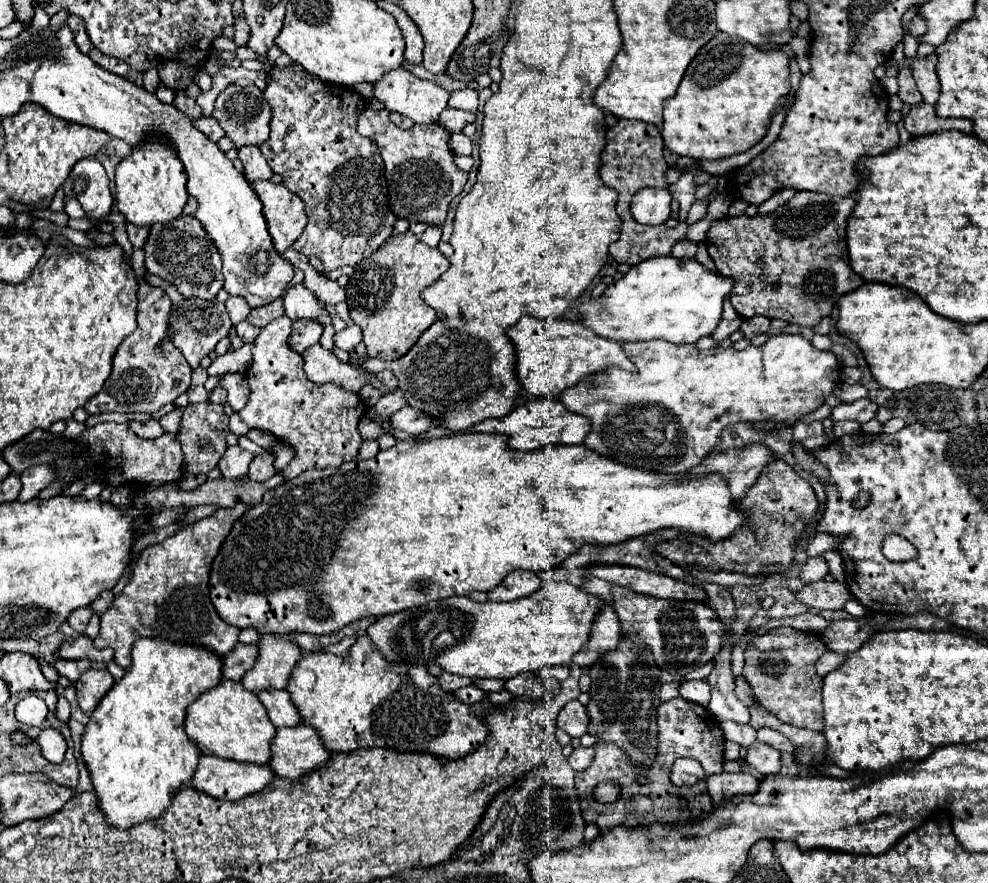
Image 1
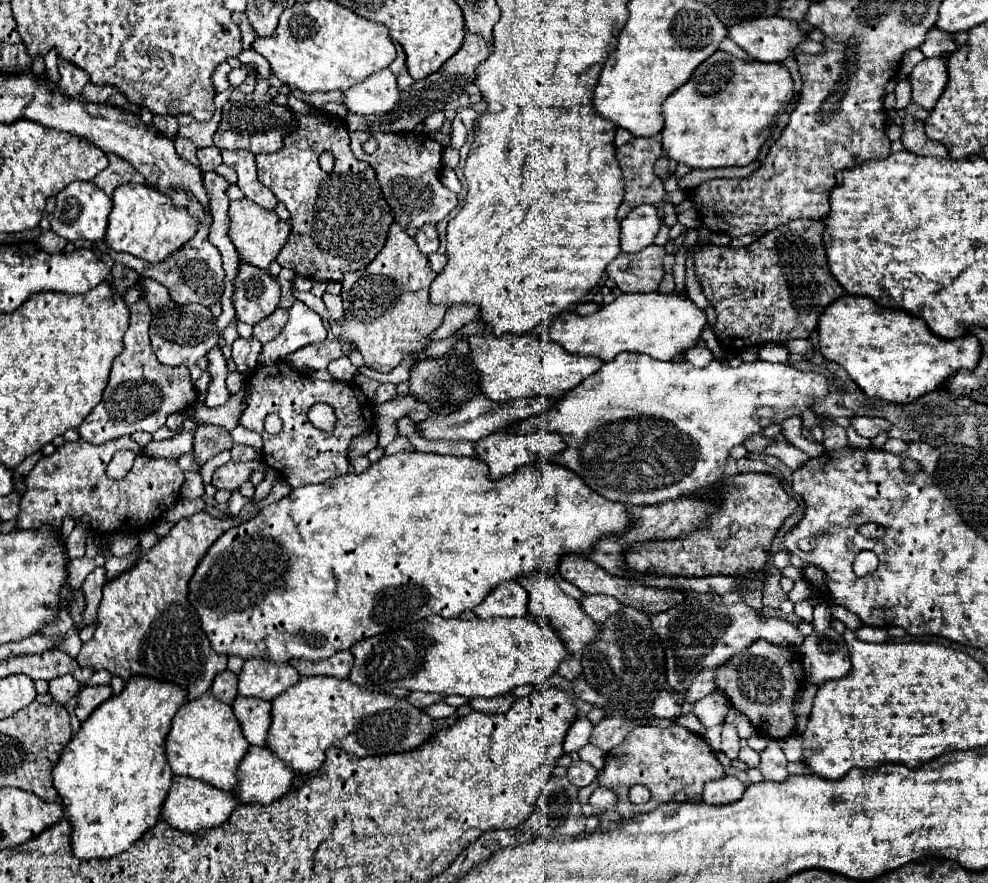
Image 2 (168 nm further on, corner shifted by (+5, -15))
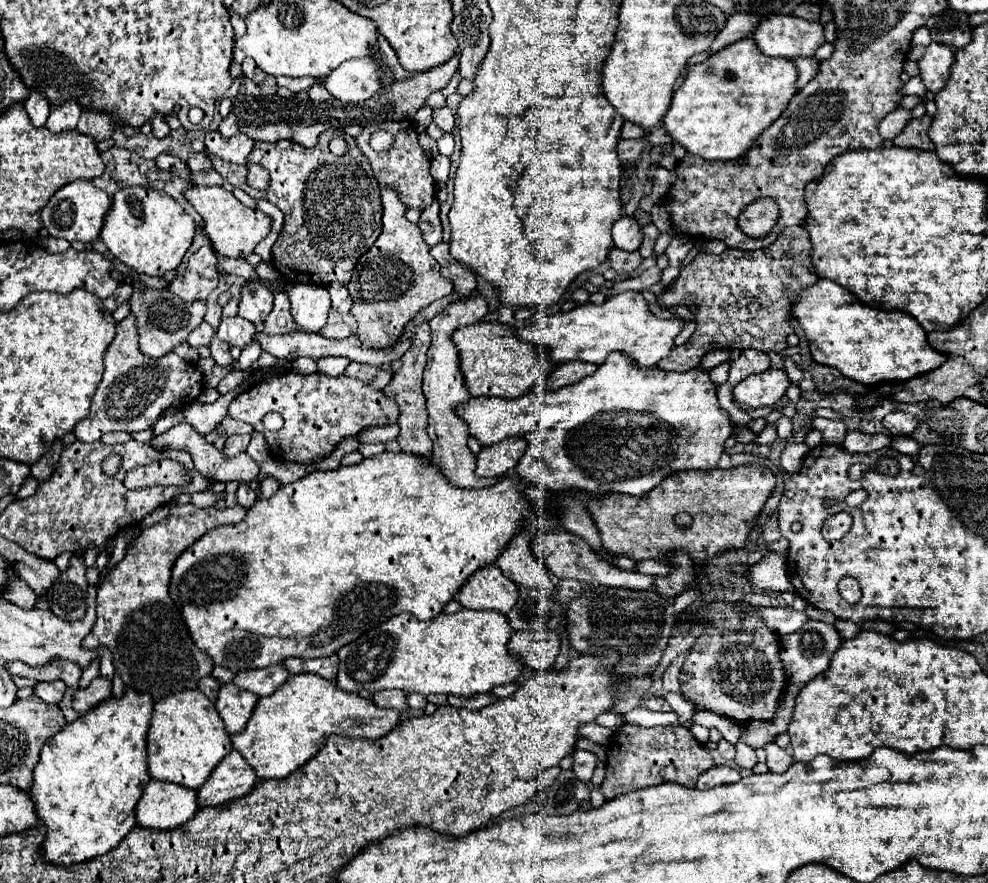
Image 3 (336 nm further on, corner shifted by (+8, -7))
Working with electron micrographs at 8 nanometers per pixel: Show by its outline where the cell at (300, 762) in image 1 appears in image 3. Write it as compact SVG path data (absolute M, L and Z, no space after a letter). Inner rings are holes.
M230 751L210 773L206 783L196 789L198 807L222 805L234 801L236 797L244 797L252 791L256 781L256 773L246 759L236 751Z

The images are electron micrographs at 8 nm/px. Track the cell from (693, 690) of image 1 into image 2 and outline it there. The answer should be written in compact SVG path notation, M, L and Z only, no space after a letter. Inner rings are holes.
M711 691L709 695L705 695L693 703L693 713L699 717L699 721L705 727L719 725L725 719L729 709L731 709L731 703L721 691Z

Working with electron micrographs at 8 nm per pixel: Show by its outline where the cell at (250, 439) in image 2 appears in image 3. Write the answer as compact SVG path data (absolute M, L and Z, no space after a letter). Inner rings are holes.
M254 433L254 437L252 437L246 453L248 453L254 461L258 461L258 463L262 463L262 461L266 461L266 459L270 457L268 445L266 445L266 439L264 439L262 433Z

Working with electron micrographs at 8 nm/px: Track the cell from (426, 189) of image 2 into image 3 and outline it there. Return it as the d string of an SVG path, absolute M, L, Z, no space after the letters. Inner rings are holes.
M388 121L382 125L386 131L390 131L396 139L394 147L390 151L384 151L384 153L376 153L372 147L370 147L370 135L374 131L378 131L380 127L378 125L370 125L366 127L356 143L360 147L360 151L368 157L370 165L372 165L372 171L378 179L378 183L384 183L384 185L390 185L390 187L396 187L402 203L408 207L408 209L426 209L432 201L434 201L434 193L436 193L436 183L430 175L430 161L428 157L422 153L420 145L418 145L418 135L416 135L416 129L414 129L414 123L412 121Z

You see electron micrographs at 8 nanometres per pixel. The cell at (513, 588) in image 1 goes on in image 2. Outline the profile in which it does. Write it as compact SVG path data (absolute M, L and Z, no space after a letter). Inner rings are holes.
M511 581L501 583L495 591L491 591L483 603L479 603L473 613L479 619L491 619L491 617L523 617L527 615L527 591Z

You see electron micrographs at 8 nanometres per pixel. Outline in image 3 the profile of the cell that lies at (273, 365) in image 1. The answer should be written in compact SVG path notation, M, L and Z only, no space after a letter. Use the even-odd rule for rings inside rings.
M320 373L274 375L270 381L262 381L238 395L228 407L228 415L232 419L250 423L266 437L272 459L296 463L310 463L314 459L328 457L344 437L354 437L362 429L394 425L398 421L398 413L394 399L388 399L388 395L368 387L364 381L346 375L326 377ZM272 411L280 413L284 419L284 427L276 433L262 427L262 417Z

